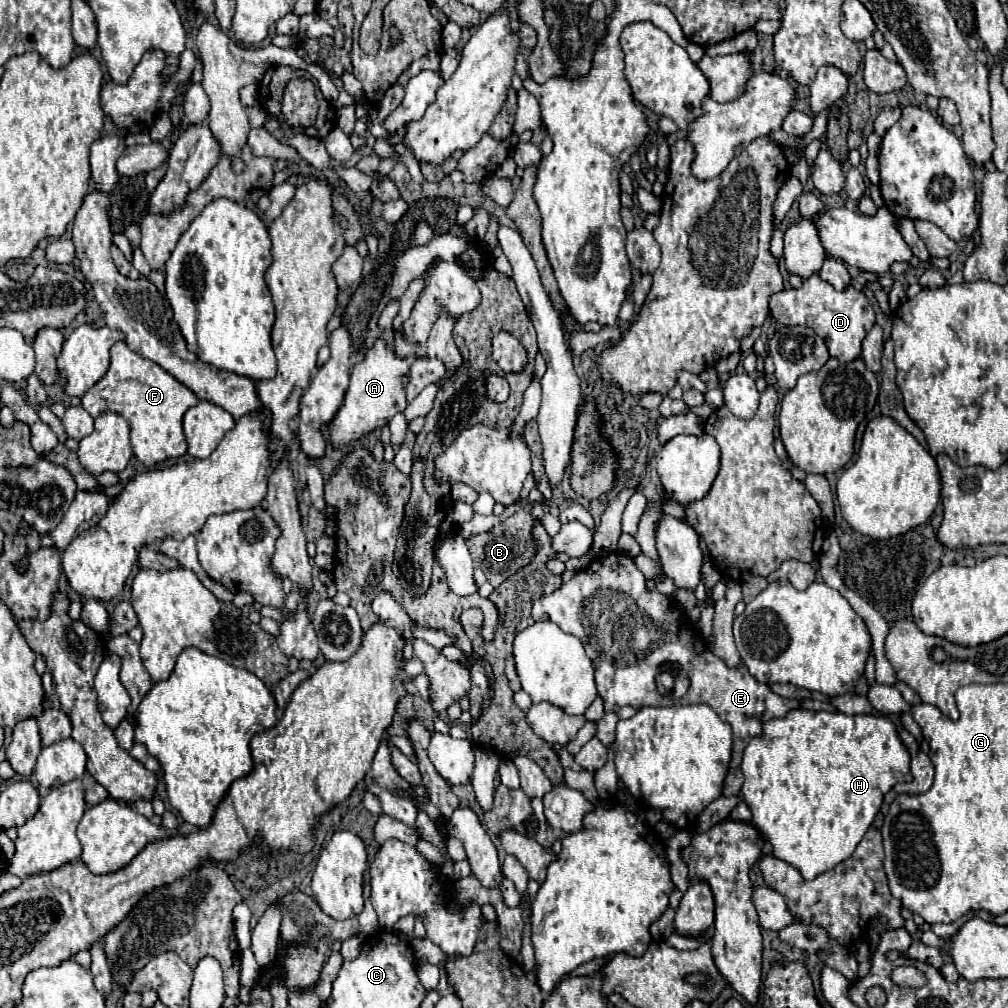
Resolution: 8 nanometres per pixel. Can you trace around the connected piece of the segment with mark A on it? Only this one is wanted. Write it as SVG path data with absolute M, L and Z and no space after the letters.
M381 339L375 341L375 345L367 351L365 359L359 365L355 365L345 401L329 425L329 441L335 447L347 445L353 439L361 439L365 433L373 431L375 427L383 427L395 413L407 407L405 385L409 381L411 363L413 363L413 357L399 359L393 351L387 349L385 341Z

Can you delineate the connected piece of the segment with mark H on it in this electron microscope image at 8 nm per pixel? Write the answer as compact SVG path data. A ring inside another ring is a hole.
M791 709L785 717L781 719L771 719L763 725L763 735L755 737L749 741L749 745L743 751L743 763L741 763L741 771L745 775L745 783L741 787L743 793L743 801L747 803L747 807L753 813L753 825L773 843L773 855L787 861L789 865L797 867L803 875L805 881L815 879L817 875L833 869L835 865L839 865L841 861L845 861L847 857L853 855L855 847L859 845L859 841L863 839L863 835L867 833L869 825L873 823L881 803L883 803L883 795L899 781L909 781L913 779L909 775L909 751L903 745L903 741L899 739L897 727L889 717L883 715L845 715L845 713L831 713L831 711L809 711L809 709Z

